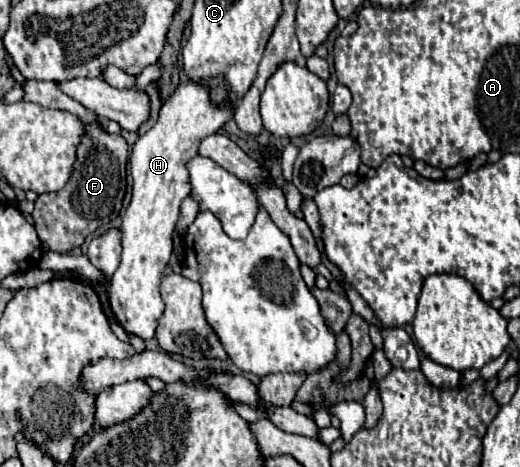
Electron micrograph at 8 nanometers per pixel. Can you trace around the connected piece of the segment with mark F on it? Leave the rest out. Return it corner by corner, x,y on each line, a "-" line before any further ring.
28,80
22,84
22,88
26,90
24,100
38,102
46,108
68,110
76,114
84,124
84,134
76,148
76,162
68,184
58,192
40,194
34,202
32,212
34,228
42,240
42,248
50,252
70,252
74,248
80,248
88,234
104,228
118,216
126,192
128,142
122,134
108,134
104,128
100,128
96,114
84,108
80,102
66,96
64,92
60,92
54,82

